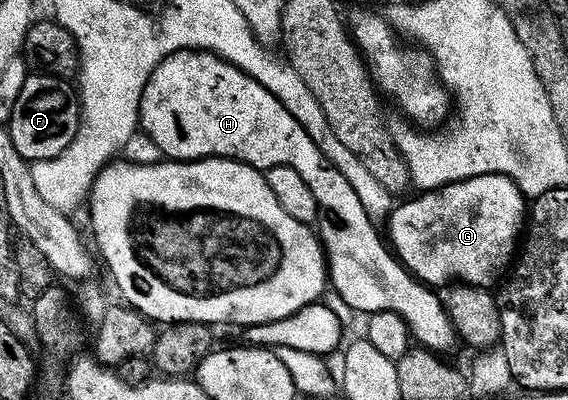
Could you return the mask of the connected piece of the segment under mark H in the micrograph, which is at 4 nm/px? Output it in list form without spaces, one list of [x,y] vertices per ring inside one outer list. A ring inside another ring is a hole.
[[[186,48],[180,52],[174,52],[166,56],[151,71],[149,82],[145,82],[145,90],[141,94],[141,102],[139,103],[139,128],[146,132],[149,138],[153,138],[153,142],[157,142],[157,146],[163,151],[164,157],[169,160],[205,160],[208,156],[226,156],[240,160],[241,163],[248,164],[260,170],[266,170],[273,166],[293,166],[293,170],[297,170],[297,174],[301,174],[301,178],[305,178],[305,183],[309,185],[309,190],[313,190],[313,198],[317,198],[317,206],[319,207],[320,214],[317,221],[317,235],[319,237],[319,243],[323,245],[323,255],[327,258],[329,284],[332,289],[335,287],[336,294],[355,312],[363,312],[362,314],[396,312],[406,322],[408,333],[413,337],[414,343],[426,348],[429,352],[447,354],[443,352],[449,351],[454,344],[457,344],[457,333],[454,326],[451,325],[451,319],[447,317],[447,309],[443,307],[440,293],[432,290],[422,281],[416,280],[400,264],[399,257],[389,247],[388,241],[381,235],[380,229],[379,232],[375,229],[375,224],[371,221],[370,214],[367,213],[368,205],[361,198],[357,198],[357,190],[353,190],[353,186],[349,186],[349,181],[345,179],[345,174],[337,171],[323,157],[323,151],[315,145],[313,138],[309,138],[309,134],[303,129],[301,122],[297,122],[297,118],[293,118],[293,114],[289,114],[289,110],[285,110],[285,106],[281,106],[281,102],[277,98],[273,98],[273,94],[269,94],[269,90],[265,90],[265,86],[261,86],[261,82],[257,82],[249,74],[245,74],[240,68],[229,63],[228,60],[222,60],[220,56],[215,55],[213,52],[204,52],[198,48]]]

